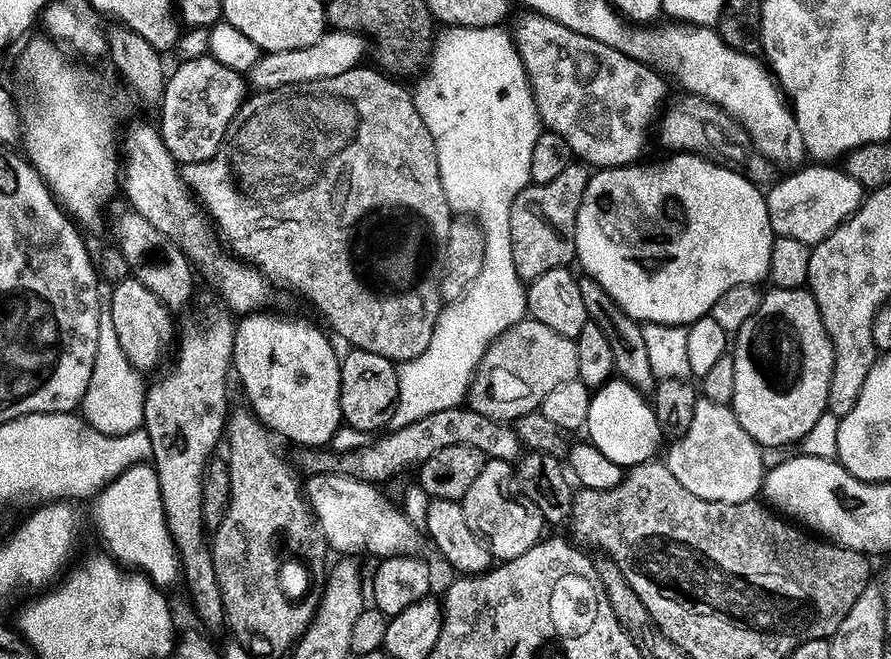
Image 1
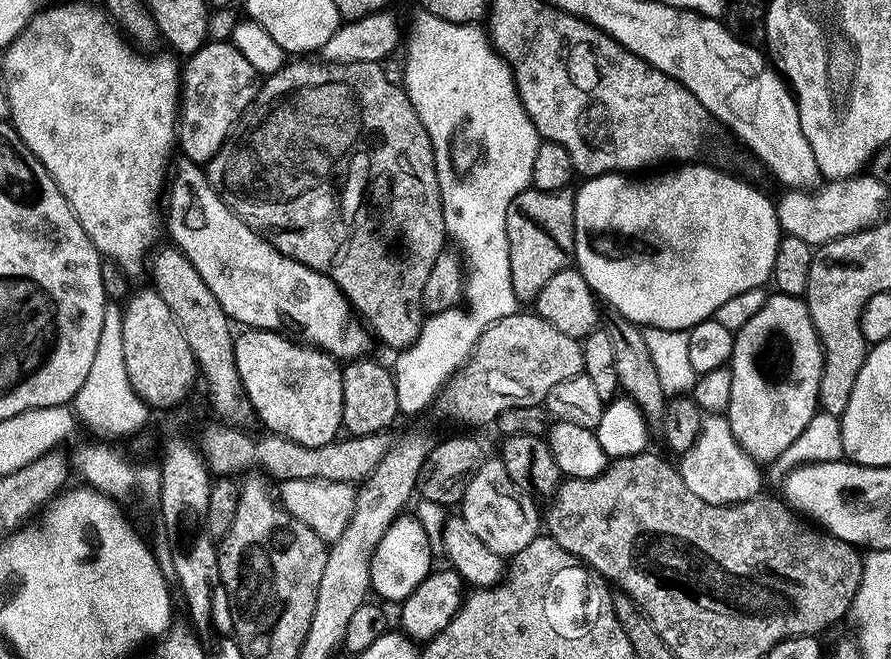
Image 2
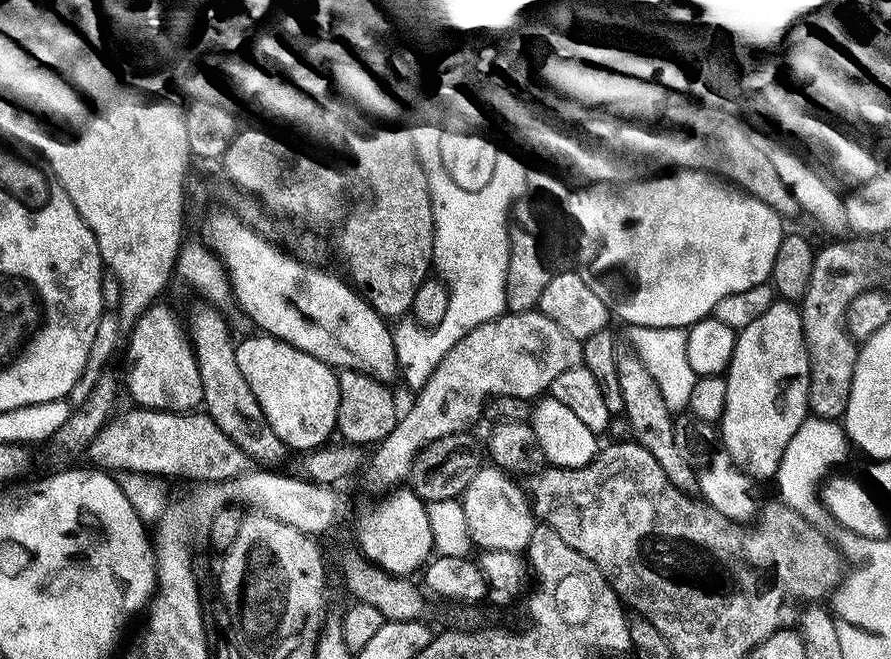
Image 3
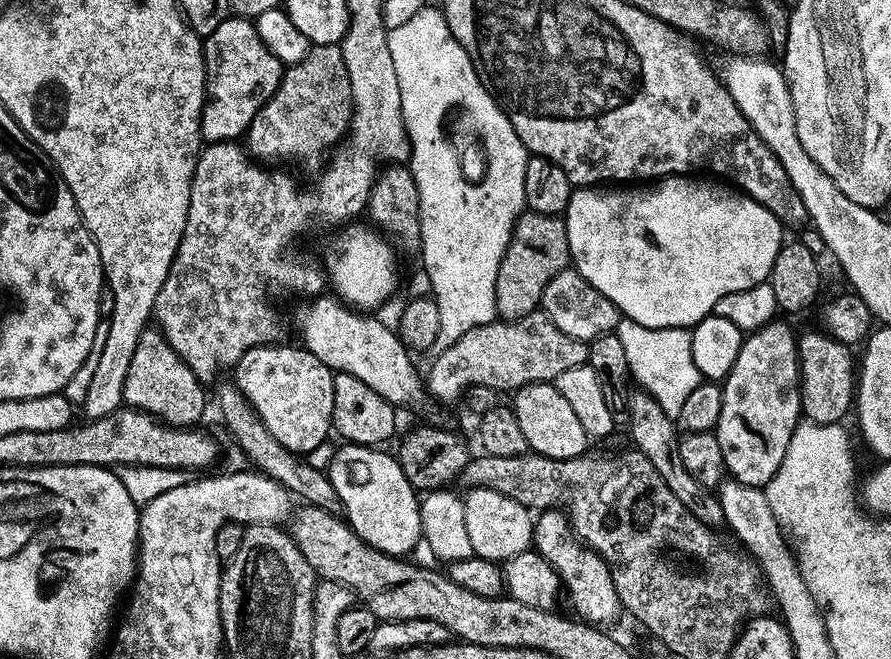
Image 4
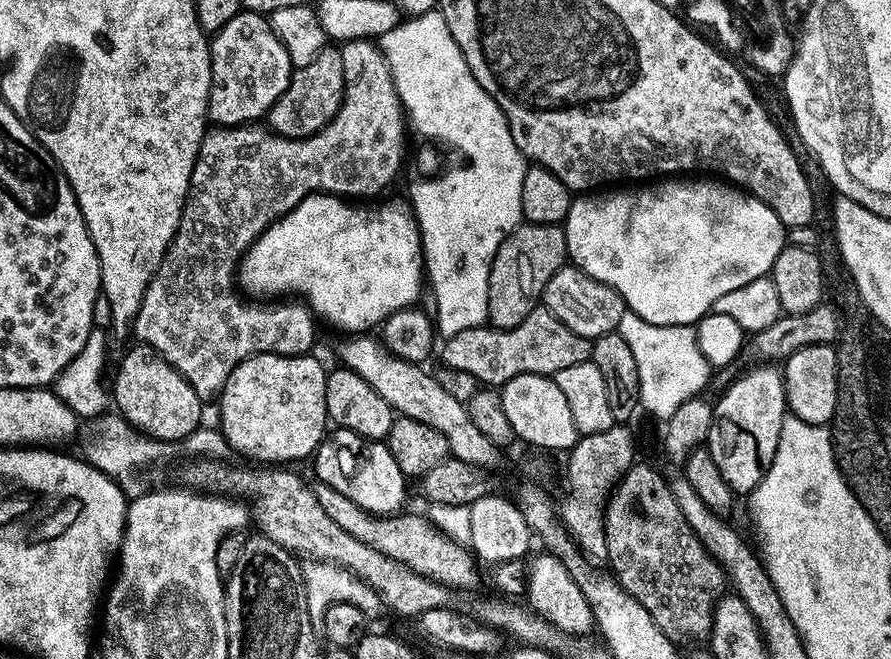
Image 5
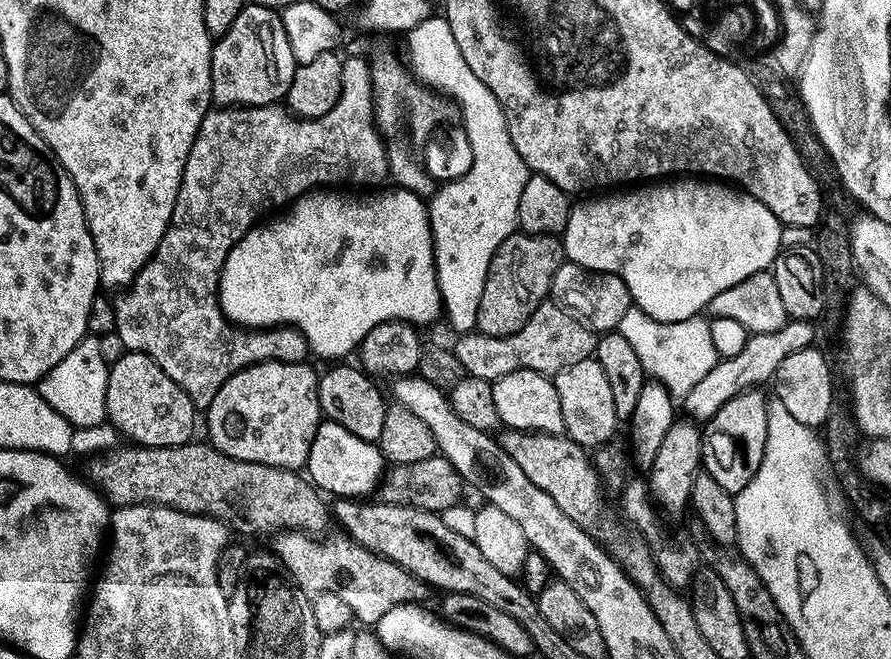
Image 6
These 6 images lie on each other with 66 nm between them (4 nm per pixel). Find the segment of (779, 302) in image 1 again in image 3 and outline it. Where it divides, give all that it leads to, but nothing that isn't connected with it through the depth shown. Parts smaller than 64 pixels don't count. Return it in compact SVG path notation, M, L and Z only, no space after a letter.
M773 306L754 326L743 329L740 345L727 376L723 377L726 398L718 425L719 447L728 455L730 466L751 484L766 486L778 474L778 466L790 450L790 442L798 426L806 418L806 386L808 367L805 349L800 340L797 317L783 306Z

